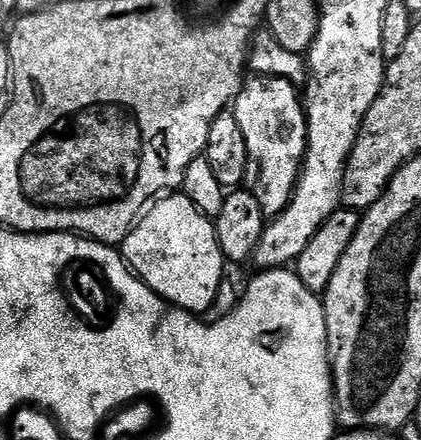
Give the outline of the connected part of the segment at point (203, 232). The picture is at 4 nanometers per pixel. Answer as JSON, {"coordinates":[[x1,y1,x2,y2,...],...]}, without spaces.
{"coordinates":[[179,191,160,196,136,220,122,243,121,252,131,272,140,277,155,294,165,298,170,305,175,305,178,309,186,309,188,313,196,315,206,314,209,303,213,303,213,295,217,295,217,287,225,275,223,269,225,258,215,234,214,220,207,217]]}

